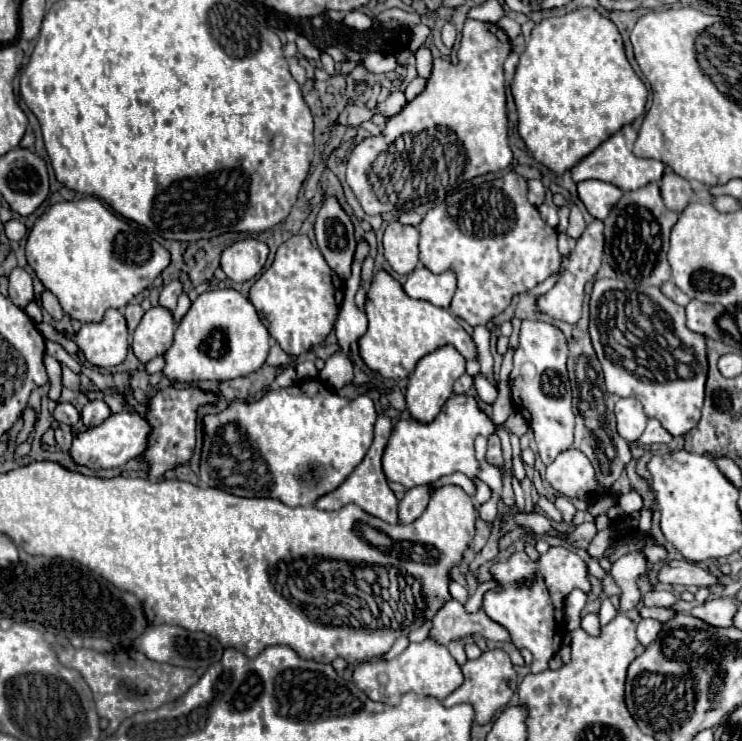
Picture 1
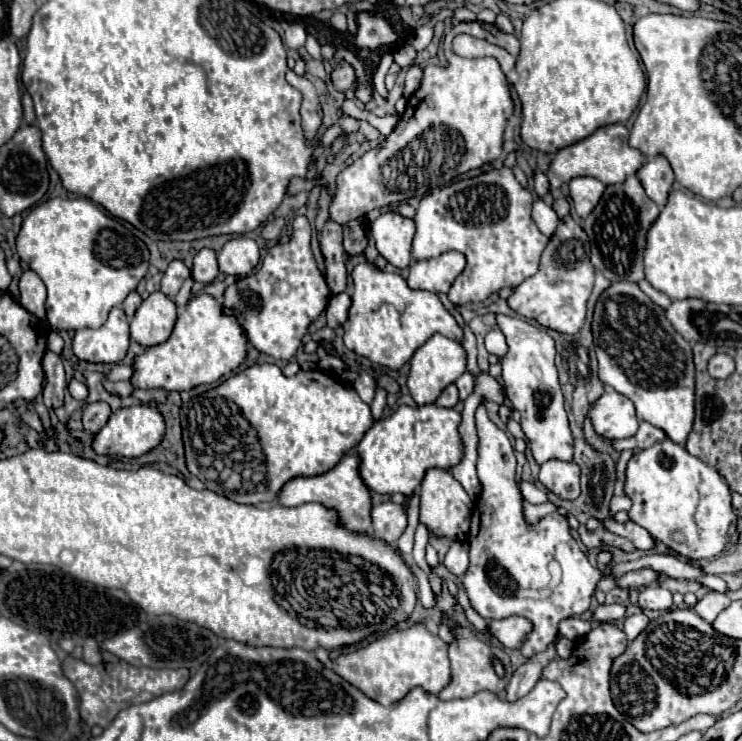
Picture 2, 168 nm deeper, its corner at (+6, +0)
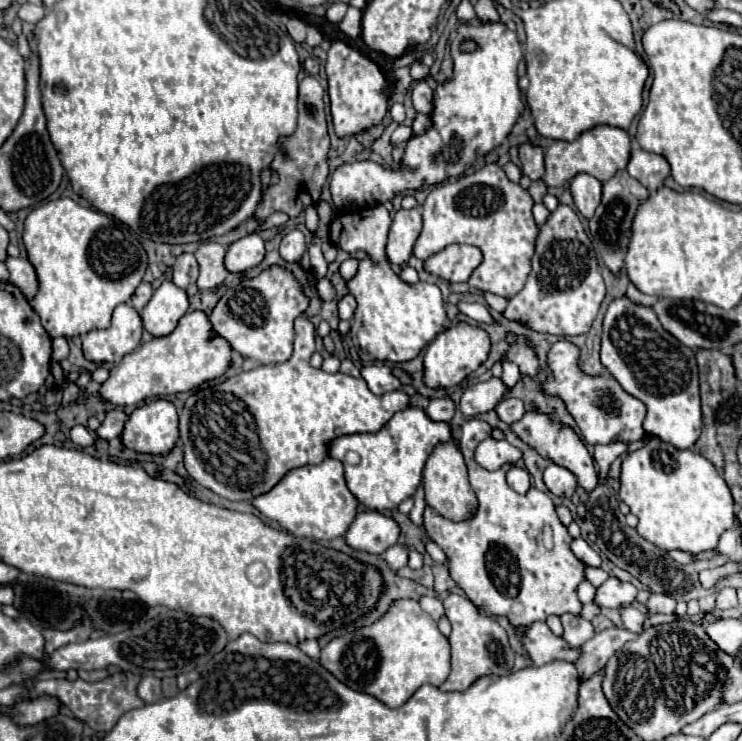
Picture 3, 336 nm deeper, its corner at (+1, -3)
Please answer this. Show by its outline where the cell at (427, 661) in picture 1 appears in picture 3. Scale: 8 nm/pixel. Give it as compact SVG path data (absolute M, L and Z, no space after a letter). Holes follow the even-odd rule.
M400 600L380 622L368 628L346 630L340 638L334 638L326 648L322 648L320 662L352 690L366 692L384 702L388 708L400 708L420 686L440 686L446 680L450 672L450 644L448 638L438 630L436 622L420 608L416 600Z

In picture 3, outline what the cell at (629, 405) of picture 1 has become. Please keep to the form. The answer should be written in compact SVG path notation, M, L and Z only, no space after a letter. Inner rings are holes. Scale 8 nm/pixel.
M558 340L548 352L548 364L552 368L552 376L546 382L546 392L558 394L566 402L566 408L574 416L576 424L580 426L580 432L584 434L584 440L588 440L590 444L596 446L596 444L608 444L608 442L636 442L644 436L642 422L644 422L644 416L646 416L646 406L638 398L624 392L622 386L612 376L592 378L592 376L582 374L580 368L578 368L578 348L574 344L570 344L568 340Z

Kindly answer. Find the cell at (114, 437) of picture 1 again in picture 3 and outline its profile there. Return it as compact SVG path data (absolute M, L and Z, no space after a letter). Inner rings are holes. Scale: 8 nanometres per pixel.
M168 400L146 402L136 408L122 432L122 444L136 452L168 454L178 440L178 412Z

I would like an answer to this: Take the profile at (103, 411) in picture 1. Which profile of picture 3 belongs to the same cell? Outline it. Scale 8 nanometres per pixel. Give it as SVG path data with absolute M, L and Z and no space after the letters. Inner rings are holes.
M110 410L106 412L106 418L104 422L100 424L100 428L96 430L96 434L104 440L112 440L112 438L118 438L122 434L122 428L124 428L124 422L126 422L126 414L124 410Z

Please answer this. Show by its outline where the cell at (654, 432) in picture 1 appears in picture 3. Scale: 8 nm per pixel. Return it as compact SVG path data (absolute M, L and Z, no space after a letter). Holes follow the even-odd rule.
M611 442L606 445L596 445L594 448L593 458L600 469L598 481L602 482L606 472L608 472L612 462L628 450L628 445L623 442Z

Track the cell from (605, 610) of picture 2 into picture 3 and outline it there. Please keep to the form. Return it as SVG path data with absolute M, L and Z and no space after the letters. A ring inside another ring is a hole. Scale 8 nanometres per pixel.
M564 614L564 616L560 616L560 620L562 620L562 626L564 626L562 638L566 640L566 644L570 648L580 648L586 640L590 640L594 636L592 622L584 620L582 616Z

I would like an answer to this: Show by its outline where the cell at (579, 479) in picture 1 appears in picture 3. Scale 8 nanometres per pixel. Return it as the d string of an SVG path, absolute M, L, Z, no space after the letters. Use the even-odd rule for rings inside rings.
M550 464L544 470L544 484L554 496L560 496L560 498L570 498L578 486L576 476L558 464Z

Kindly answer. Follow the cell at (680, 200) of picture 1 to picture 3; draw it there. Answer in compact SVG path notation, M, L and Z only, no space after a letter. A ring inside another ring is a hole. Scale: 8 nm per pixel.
M632 150L628 162L628 174L636 178L650 194L664 186L664 180L670 176L670 164L664 156L650 154L646 150Z

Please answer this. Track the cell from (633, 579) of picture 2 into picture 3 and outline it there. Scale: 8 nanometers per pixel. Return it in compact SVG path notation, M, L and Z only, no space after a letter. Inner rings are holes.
M608 578L596 594L596 604L606 608L618 608L622 604L632 604L638 590L630 582L622 582L618 578Z

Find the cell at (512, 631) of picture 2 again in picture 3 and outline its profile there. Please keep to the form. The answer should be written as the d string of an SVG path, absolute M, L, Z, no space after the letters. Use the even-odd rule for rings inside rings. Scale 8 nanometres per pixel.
M534 622L528 626L514 628L520 646L526 650L534 666L548 664L552 660L570 660L574 662L580 654L578 648L568 648L560 636L554 636L546 622Z

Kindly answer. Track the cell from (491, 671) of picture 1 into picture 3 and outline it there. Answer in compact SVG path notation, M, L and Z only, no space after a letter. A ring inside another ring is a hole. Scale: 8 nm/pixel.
M450 594L444 600L446 616L452 624L452 632L448 636L452 646L452 672L448 680L440 686L442 692L464 692L474 684L474 680L482 676L506 676L514 668L514 652L510 648L510 640L506 630L490 616L482 614L468 598Z

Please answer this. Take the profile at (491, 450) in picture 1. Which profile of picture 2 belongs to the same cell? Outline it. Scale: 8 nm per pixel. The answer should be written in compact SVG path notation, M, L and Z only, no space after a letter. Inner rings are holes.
M479 405L475 413L477 427L477 475L481 481L481 495L475 503L471 517L469 543L469 569L463 577L463 587L469 595L471 607L483 617L511 617L525 615L533 621L533 631L521 647L525 657L547 649L557 637L557 623L569 617L577 617L589 609L591 595L601 579L579 543L573 539L569 523L563 515L551 513L529 525L523 513L523 499L515 481L515 451L505 431L501 431L487 417L485 405ZM557 561L563 569L559 583L551 585L549 563Z

